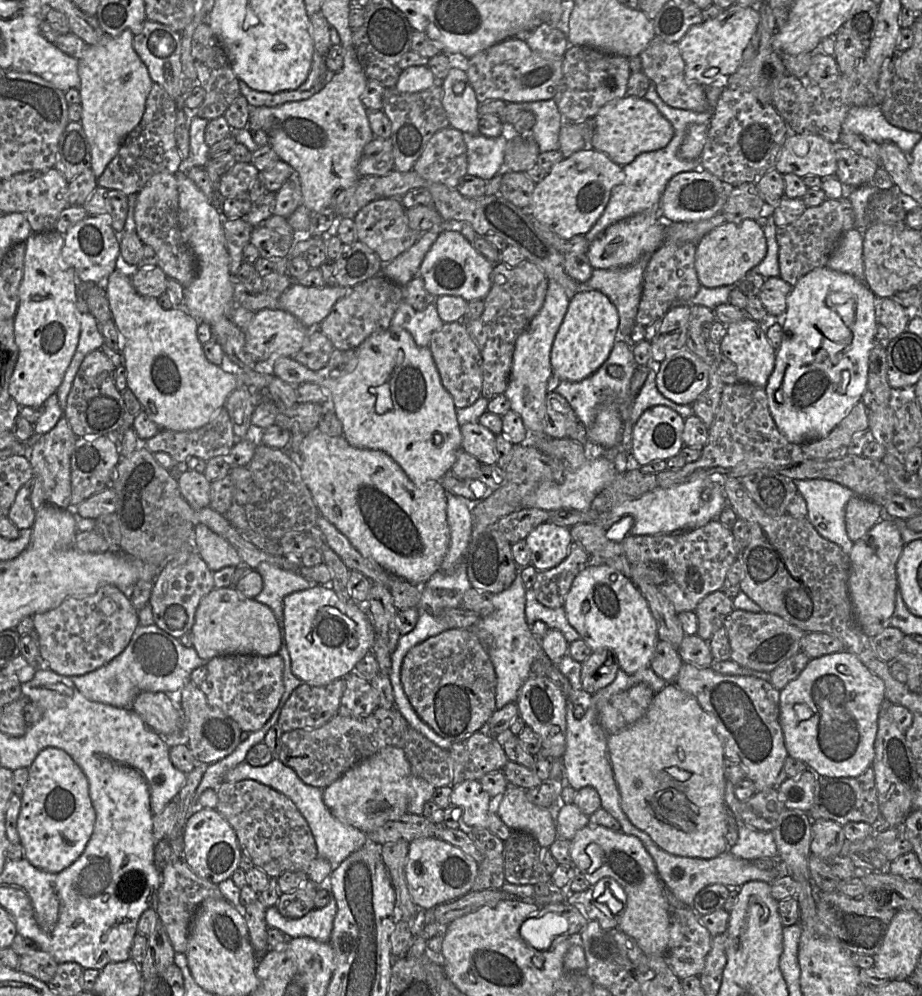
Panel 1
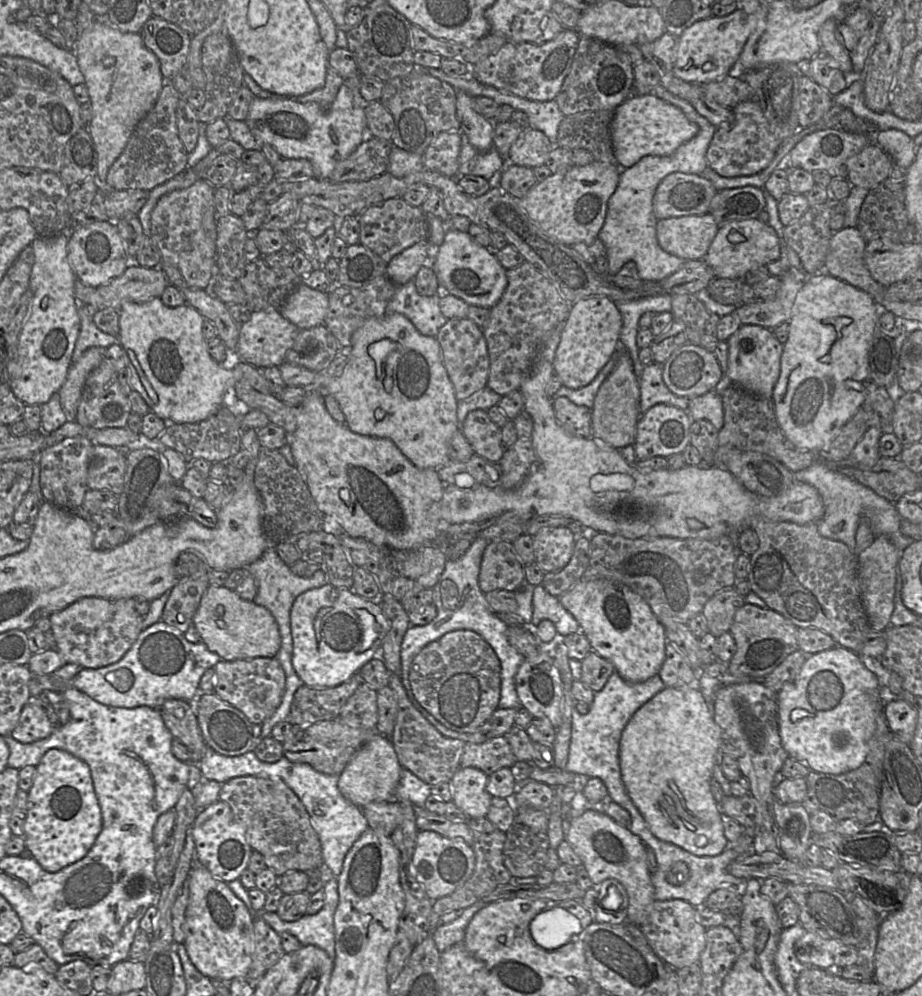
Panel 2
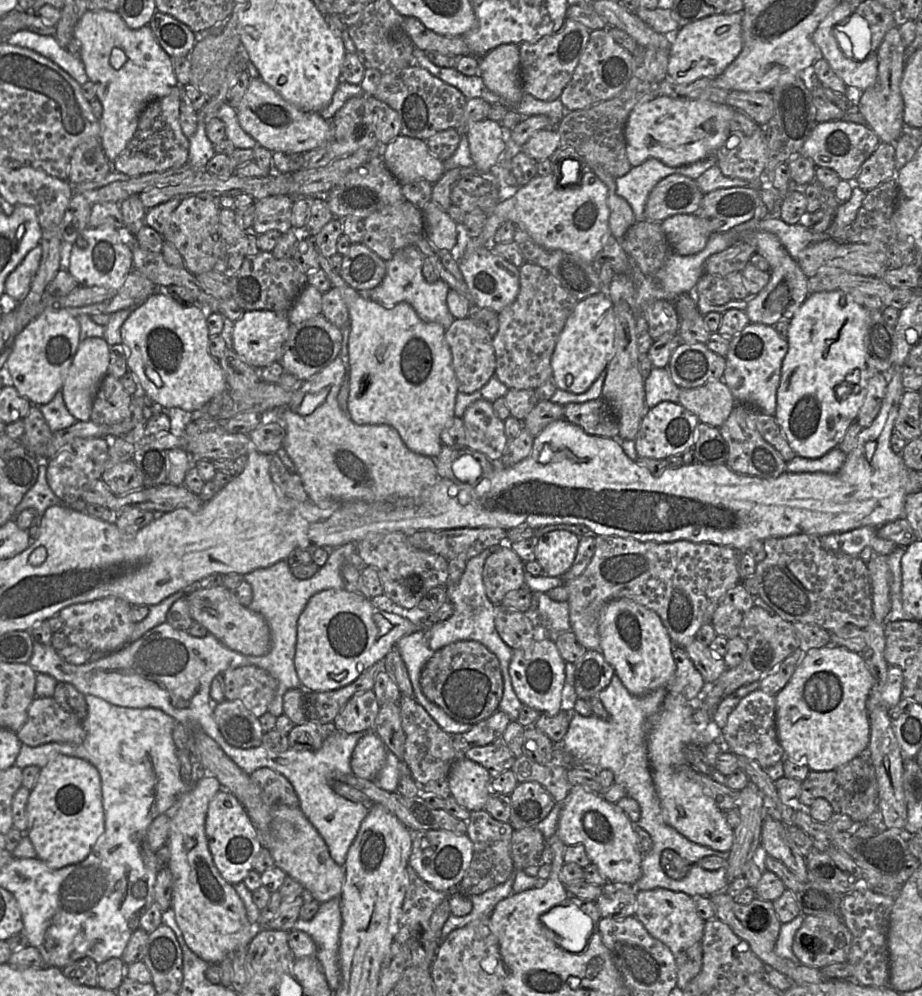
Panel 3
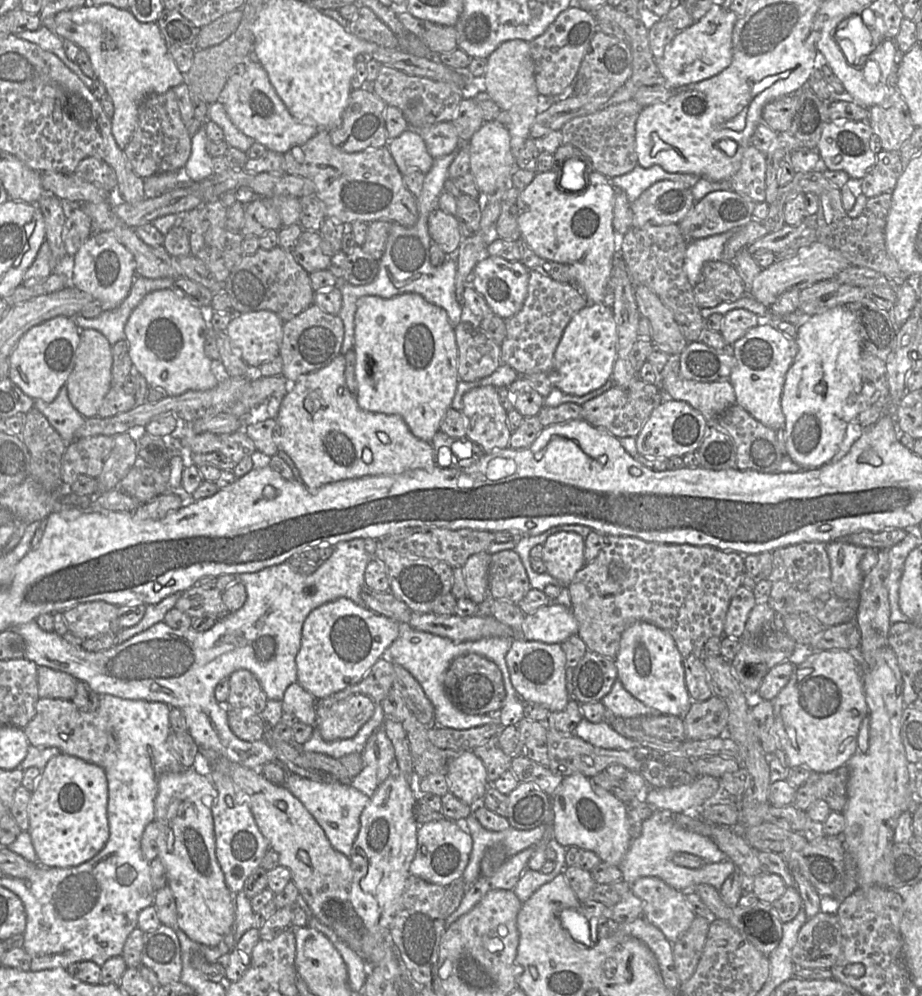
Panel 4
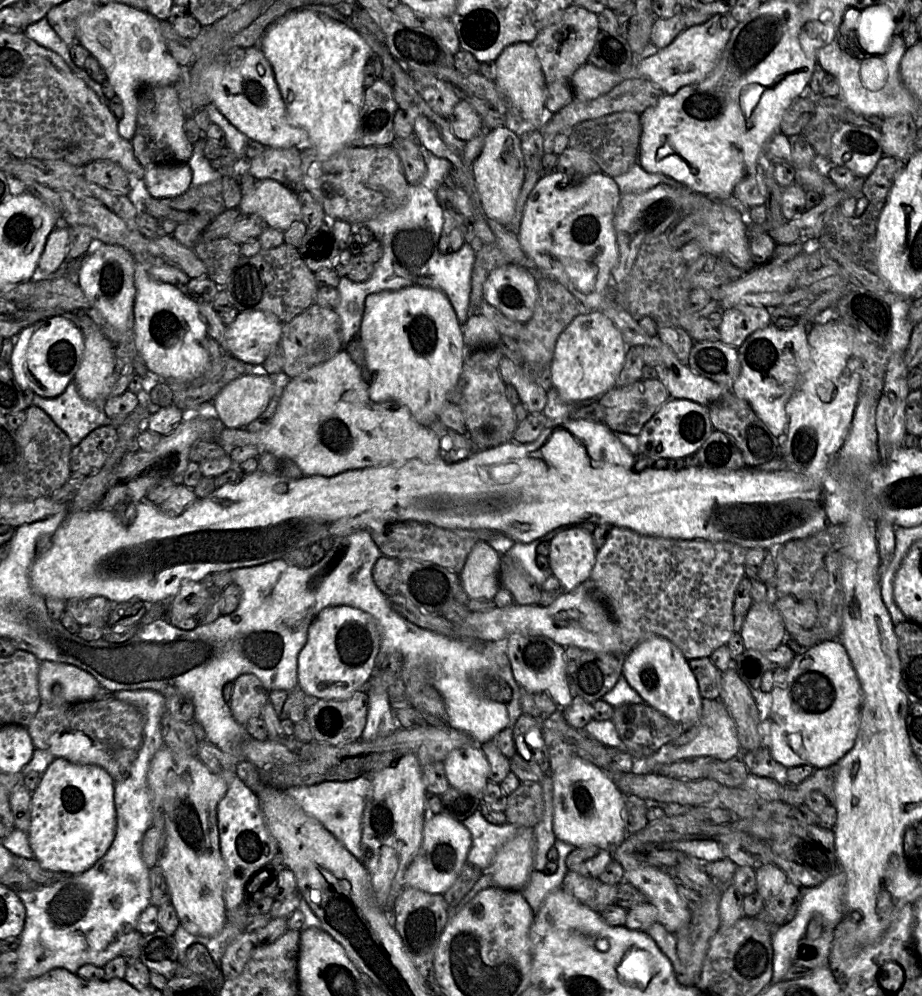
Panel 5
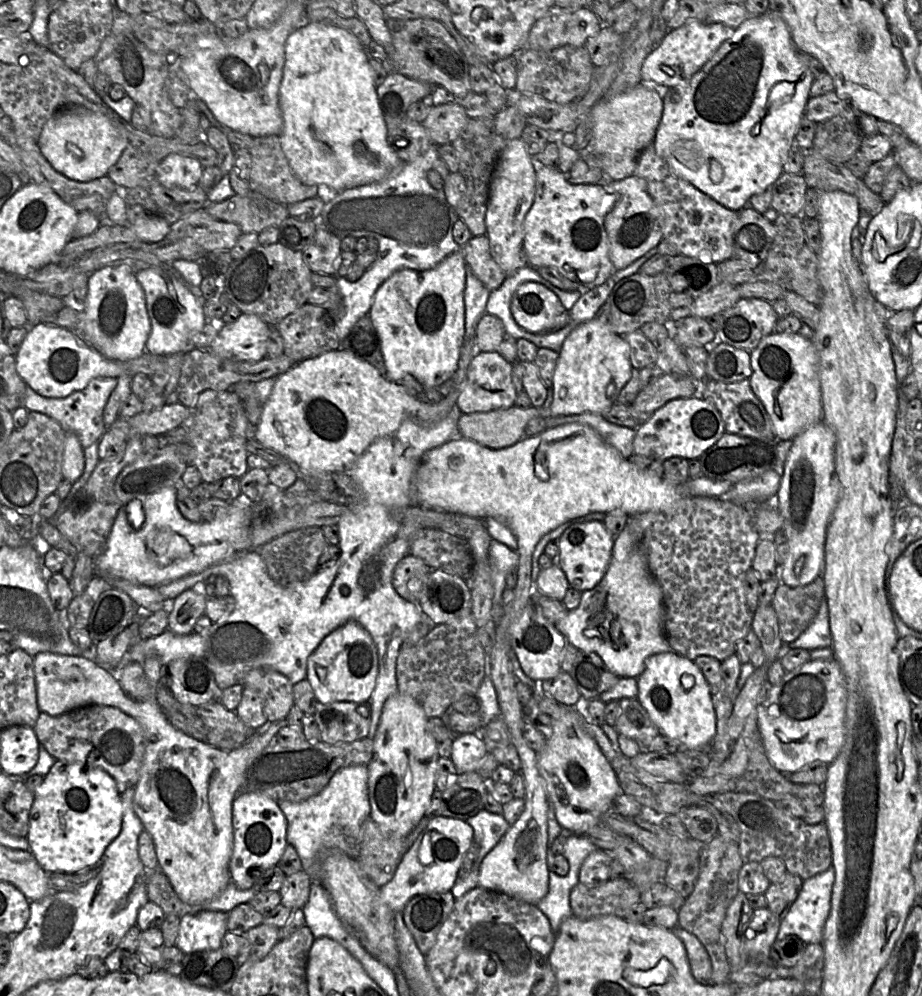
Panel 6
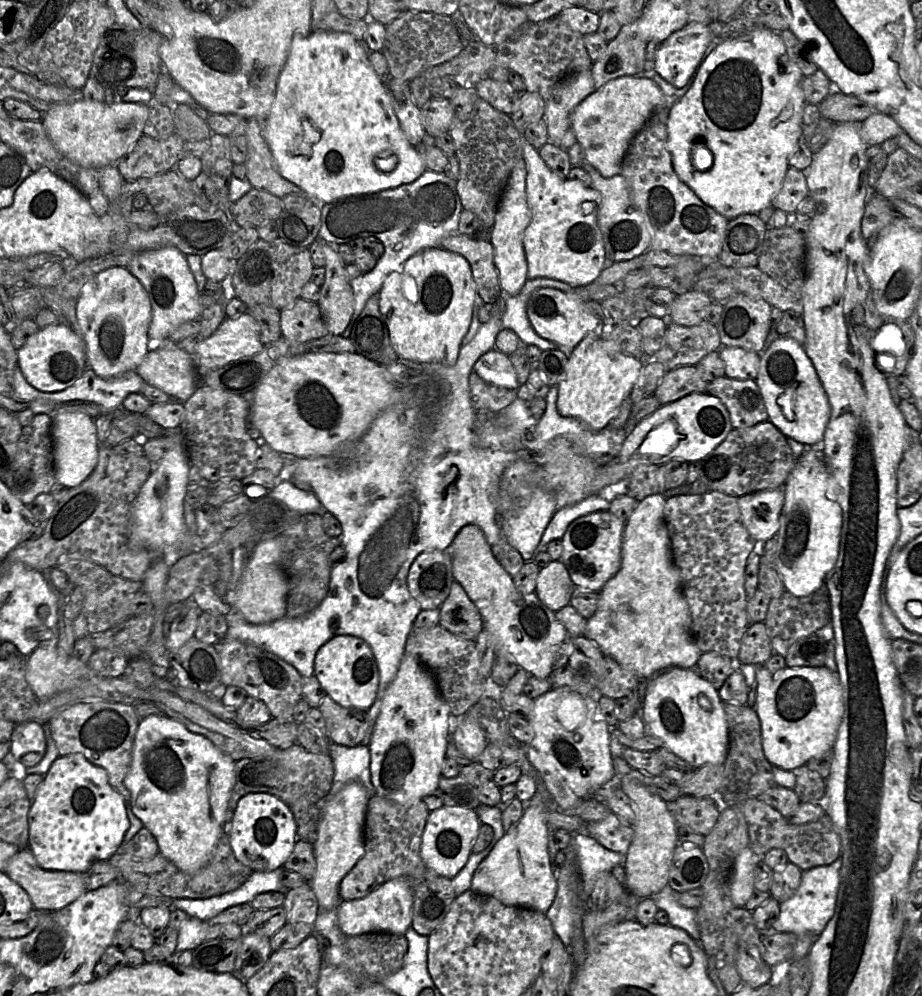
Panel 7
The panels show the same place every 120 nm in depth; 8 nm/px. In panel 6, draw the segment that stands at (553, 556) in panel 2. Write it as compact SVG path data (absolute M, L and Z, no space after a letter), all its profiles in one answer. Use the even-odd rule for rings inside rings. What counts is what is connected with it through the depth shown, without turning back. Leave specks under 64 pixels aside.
M600 521L574 523L563 532L559 538L559 555L554 563L565 572L570 587L585 592L597 586L610 563L614 539Z

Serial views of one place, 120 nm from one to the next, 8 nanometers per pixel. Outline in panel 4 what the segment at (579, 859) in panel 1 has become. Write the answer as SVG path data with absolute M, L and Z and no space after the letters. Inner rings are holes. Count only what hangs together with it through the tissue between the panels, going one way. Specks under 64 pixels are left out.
M581 773L564 777L552 798L554 837L562 846L578 846L593 851L603 862L616 866L621 863L633 839L624 802Z

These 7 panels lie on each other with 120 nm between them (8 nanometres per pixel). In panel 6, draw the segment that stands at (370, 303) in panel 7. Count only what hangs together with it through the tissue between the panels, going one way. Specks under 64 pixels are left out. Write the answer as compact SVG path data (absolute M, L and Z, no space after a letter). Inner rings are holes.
M368 314L356 322L342 341L341 348L368 362L385 376L386 368L380 338Z

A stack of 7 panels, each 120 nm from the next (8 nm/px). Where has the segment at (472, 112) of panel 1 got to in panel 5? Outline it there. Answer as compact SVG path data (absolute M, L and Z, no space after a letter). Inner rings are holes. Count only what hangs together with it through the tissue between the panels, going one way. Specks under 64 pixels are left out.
M506 127L488 130L481 153L472 164L472 171L485 215L504 227L511 226L526 172L521 138Z

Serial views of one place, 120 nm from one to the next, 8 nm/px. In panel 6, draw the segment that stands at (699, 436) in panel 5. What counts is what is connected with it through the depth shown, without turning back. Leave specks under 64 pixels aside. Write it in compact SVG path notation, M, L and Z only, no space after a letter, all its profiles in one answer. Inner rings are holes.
M700 396L678 398L661 406L636 429L633 453L660 461L671 457L698 459L725 432L723 419L713 404Z

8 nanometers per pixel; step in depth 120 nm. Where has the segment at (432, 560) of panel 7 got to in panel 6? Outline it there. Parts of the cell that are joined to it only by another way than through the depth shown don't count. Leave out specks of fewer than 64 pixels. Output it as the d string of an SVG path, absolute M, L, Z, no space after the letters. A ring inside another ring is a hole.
M407 555L396 565L392 584L395 591L404 600L418 605L424 597L430 571L425 562L412 555Z

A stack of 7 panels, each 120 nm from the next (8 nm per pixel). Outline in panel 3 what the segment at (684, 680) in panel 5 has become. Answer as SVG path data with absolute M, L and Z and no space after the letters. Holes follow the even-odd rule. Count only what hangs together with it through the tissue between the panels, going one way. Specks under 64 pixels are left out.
M630 599L613 600L601 612L599 635L601 653L631 694L644 696L669 685L676 671L673 643L653 610Z

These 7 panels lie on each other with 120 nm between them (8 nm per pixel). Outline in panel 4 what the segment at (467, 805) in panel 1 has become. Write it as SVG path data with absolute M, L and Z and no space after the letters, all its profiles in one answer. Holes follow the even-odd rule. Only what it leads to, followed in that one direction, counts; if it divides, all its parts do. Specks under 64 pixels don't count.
M465 751L450 758L446 776L449 791L470 806L482 802L487 787L491 784L483 761L473 751Z

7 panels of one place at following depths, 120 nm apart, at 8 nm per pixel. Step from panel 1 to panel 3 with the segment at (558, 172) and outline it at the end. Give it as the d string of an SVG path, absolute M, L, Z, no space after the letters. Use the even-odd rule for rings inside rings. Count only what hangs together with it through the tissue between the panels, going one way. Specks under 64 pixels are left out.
M582 168L580 180L575 186L561 186L560 175L553 172L545 175L536 175L526 185L521 186L514 195L505 201L499 202L494 210L489 213L486 224L479 236L471 238L464 253L472 253L478 248L487 247L493 242L493 236L499 226L505 221L511 221L515 227L524 229L535 243L548 250L562 250L575 255L587 263L593 263L594 259L602 251L609 231L609 207L607 204L608 188L592 169Z

